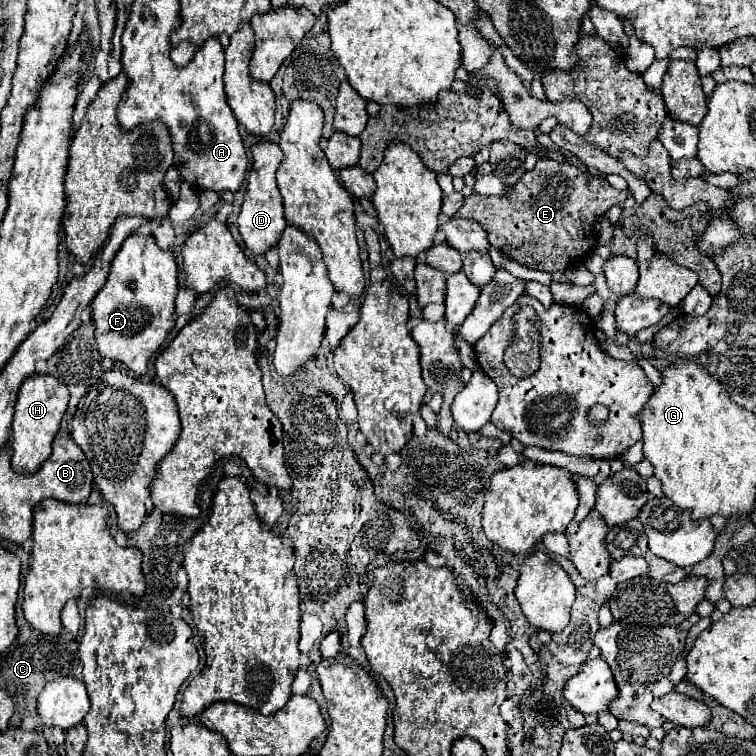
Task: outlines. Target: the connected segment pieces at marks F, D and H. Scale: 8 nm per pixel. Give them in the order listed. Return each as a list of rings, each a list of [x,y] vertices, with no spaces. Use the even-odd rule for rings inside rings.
[[[129,235],[113,259],[107,283],[91,301],[99,355],[111,359],[119,369],[143,375],[151,355],[173,329],[177,287],[173,253],[161,251],[151,235]]]
[[[267,141],[253,145],[251,153],[253,153],[253,167],[249,171],[243,209],[239,213],[239,233],[249,251],[253,251],[255,255],[263,255],[279,243],[279,237],[287,227],[287,221],[283,217],[281,193],[275,183],[275,171],[277,171],[277,165],[281,163],[283,155],[281,155],[281,149],[277,143],[267,143]]]
[[[33,375],[21,385],[19,399],[15,403],[15,417],[13,417],[11,441],[9,441],[9,447],[13,451],[11,467],[15,471],[35,473],[37,467],[43,465],[43,461],[51,455],[51,443],[67,411],[67,401],[69,401],[67,387],[51,375]]]

